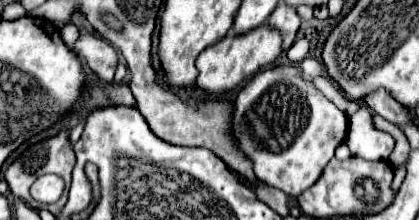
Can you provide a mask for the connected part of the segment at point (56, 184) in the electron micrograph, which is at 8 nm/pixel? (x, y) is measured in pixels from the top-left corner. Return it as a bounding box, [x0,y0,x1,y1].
[31,175,63,203]

